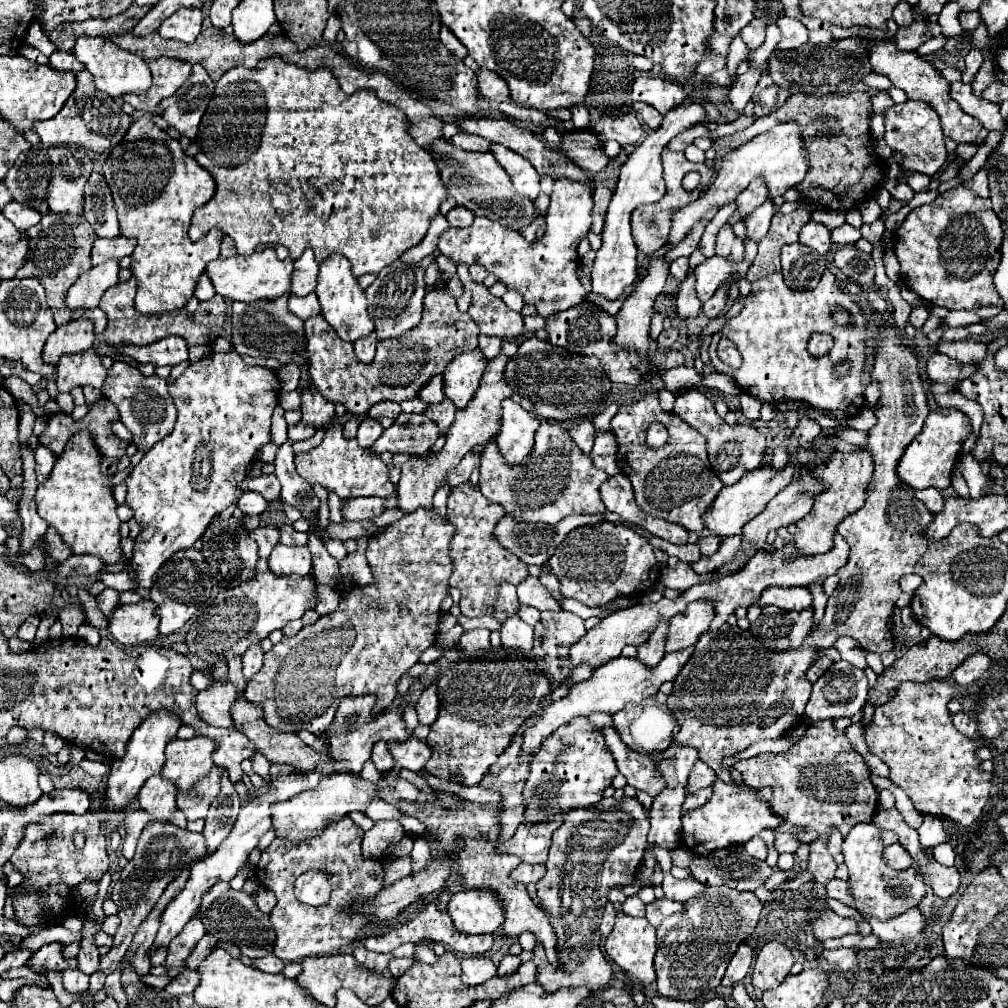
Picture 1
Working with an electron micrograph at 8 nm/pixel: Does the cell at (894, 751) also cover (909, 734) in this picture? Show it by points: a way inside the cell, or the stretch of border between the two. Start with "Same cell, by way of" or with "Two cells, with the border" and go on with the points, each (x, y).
Same cell, by way of (899, 740)

